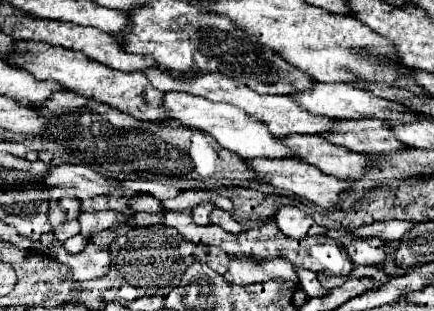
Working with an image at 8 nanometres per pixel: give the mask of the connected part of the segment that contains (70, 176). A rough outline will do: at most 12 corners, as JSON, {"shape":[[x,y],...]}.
{"shape":[[84,165],[50,167],[48,187],[106,193],[114,181]]}

